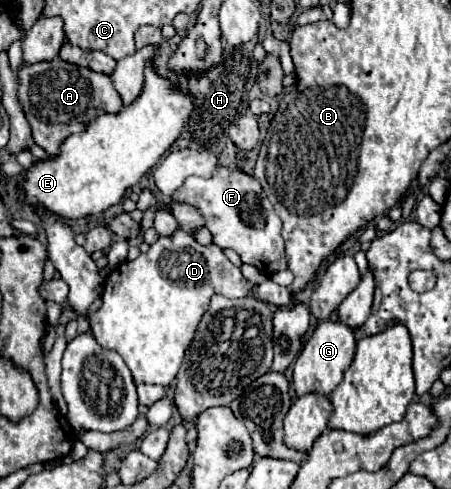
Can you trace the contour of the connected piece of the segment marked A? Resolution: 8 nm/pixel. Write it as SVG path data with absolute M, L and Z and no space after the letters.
M59 57L35 65L23 65L17 77L17 99L31 125L33 141L49 155L57 155L59 143L67 135L85 129L93 117L101 113L117 113L123 109L121 97L117 97L109 75L77 67Z

